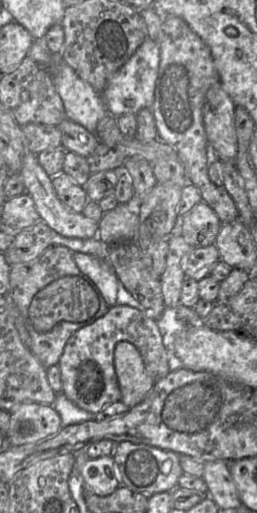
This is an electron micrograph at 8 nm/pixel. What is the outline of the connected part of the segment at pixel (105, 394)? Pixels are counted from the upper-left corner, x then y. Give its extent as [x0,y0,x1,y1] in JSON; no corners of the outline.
[59,305,173,415]

